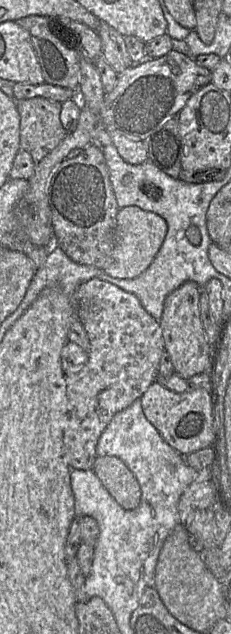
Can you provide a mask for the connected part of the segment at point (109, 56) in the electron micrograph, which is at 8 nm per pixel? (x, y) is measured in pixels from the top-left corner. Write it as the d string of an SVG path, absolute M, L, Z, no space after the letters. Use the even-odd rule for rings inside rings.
M105 22L100 23L97 33L102 42L102 57L117 74L133 65L125 46L124 36Z

